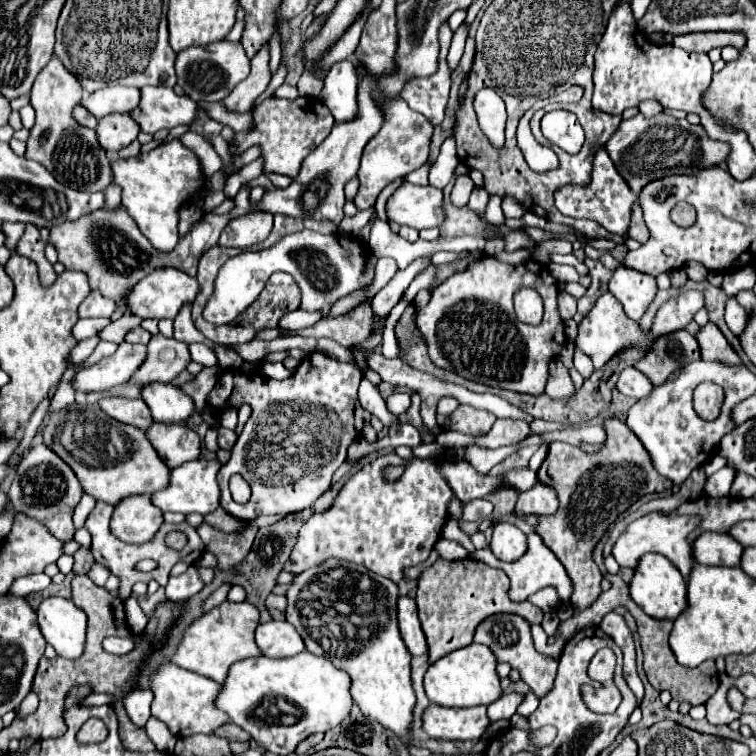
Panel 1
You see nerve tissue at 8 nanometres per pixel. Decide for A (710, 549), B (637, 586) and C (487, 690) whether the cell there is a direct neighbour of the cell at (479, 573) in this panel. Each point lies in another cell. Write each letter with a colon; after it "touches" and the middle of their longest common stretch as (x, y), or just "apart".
A: apart
B: apart
C: touches (450, 652)

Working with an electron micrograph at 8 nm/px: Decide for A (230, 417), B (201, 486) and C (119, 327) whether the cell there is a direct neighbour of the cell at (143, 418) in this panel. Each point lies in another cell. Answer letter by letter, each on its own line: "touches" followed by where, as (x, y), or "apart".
A: apart
B: apart
C: apart

